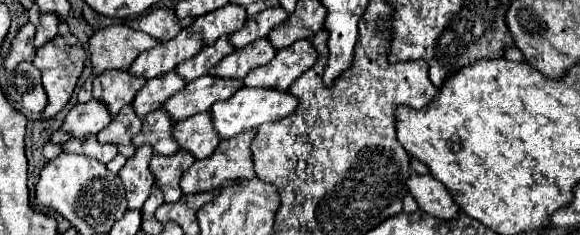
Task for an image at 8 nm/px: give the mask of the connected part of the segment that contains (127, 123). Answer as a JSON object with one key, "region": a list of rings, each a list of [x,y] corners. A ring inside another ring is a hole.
{"region":[[[124,107],[116,119],[112,119],[112,123],[108,127],[104,127],[98,133],[98,141],[100,143],[114,143],[118,147],[118,153],[124,155],[126,159],[130,159],[136,151],[136,147],[132,145],[132,135],[136,135],[142,129],[142,121],[136,117],[136,113],[132,111],[132,107]]]}

